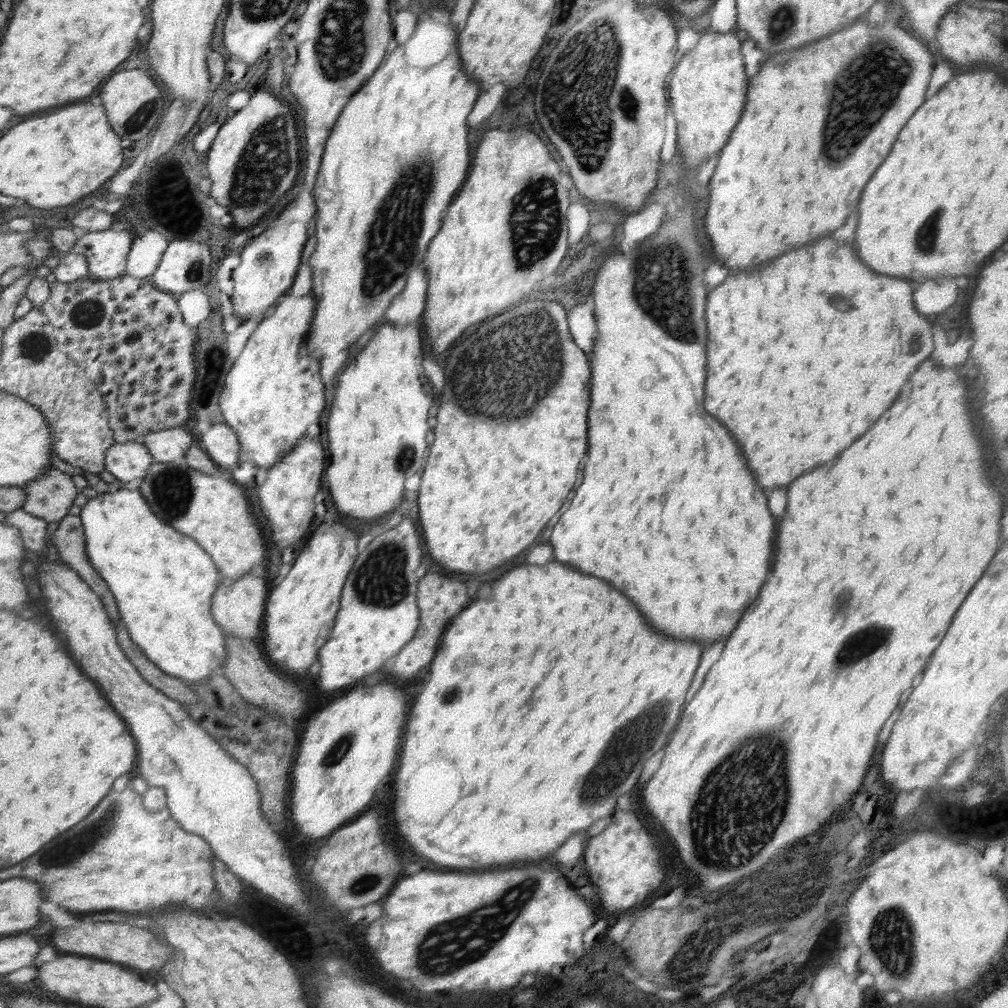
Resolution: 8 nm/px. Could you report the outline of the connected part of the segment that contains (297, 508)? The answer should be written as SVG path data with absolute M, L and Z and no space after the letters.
M304 435L280 461L268 468L268 478L260 486L258 496L261 510L272 526L272 539L280 546L280 550L296 546L310 528L310 522L315 516L314 496L321 488L327 455L319 438Z

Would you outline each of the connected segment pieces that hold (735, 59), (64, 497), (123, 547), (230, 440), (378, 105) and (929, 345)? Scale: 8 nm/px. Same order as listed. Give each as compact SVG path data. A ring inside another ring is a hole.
M707 30L700 34L698 43L676 62L674 75L668 79L667 96L674 104L676 120L680 120L676 152L680 150L689 176L700 168L700 162L722 150L744 111L748 77L740 53L742 42L743 37L736 30L726 33Z
M54 467L34 483L24 484L22 489L26 491L22 510L48 522L64 519L78 496L78 490L68 475Z
M120 487L115 493L106 492L104 494L98 494L81 507L79 515L84 528L87 558L91 562L94 570L103 578L110 591L112 591L121 616L121 622L126 626L126 630L128 630L133 641L143 650L151 662L166 674L188 680L188 682L208 682L208 676L212 672L219 672L220 666L226 660L226 647L224 647L225 632L213 619L213 614L210 612L210 608L212 608L212 596L214 596L214 592L216 592L216 588L218 588L218 584L224 579L224 576L214 564L210 553L206 553L201 548L202 546L194 539L183 535L182 532L178 532L172 526L162 522L150 510L145 497L142 496L139 490L131 491Z
M214 424L206 434L202 434L200 443L200 448L208 453L216 464L229 470L237 467L241 445L236 431L230 426Z
M441 5L439 7L432 7L424 14L420 14L420 18L418 18L414 32L410 39L408 39L408 42L394 48L390 56L384 60L384 64L380 65L370 79L348 99L348 103L342 109L336 124L332 127L332 131L330 131L328 140L326 140L316 182L314 188L312 188L312 195L314 195L314 203L316 203L317 208L315 231L318 239L315 251L310 256L309 262L312 271L311 290L312 295L316 297L316 312L314 312L310 330L308 330L308 342L306 342L306 349L308 349L307 360L322 362L320 358L324 356L324 350L328 346L332 346L334 340L338 340L338 336L344 332L346 326L348 326L348 332L344 332L340 336L340 340L346 342L352 348L358 338L360 338L360 335L364 335L371 326L376 328L383 322L384 311L392 304L392 298L398 292L402 292L402 288L404 288L404 284L408 280L408 274L424 258L430 240L438 234L438 228L442 224L445 210L466 180L468 166L471 163L470 156L468 155L470 146L467 140L468 126L466 126L466 120L468 120L481 90L480 81L476 81L474 77L470 77L465 70L462 70L460 58L450 60L448 64L442 64L444 58L448 60L448 58L454 58L454 56L460 54L458 52L458 46L460 46L458 34L460 32L454 27L454 24L450 23L450 16L452 16L452 11L448 10L448 8L442 8Z
M832 236L818 238L802 248L786 252L774 258L772 262L756 266L752 270L744 270L744 272L732 270L726 276L726 280L708 294L708 300L710 302L705 308L706 324L708 324L708 364L706 364L708 376L706 376L704 408L712 416L720 418L722 424L730 428L730 432L734 432L734 438L738 440L738 444L742 444L742 450L746 452L746 458L750 460L750 468L754 468L754 472L758 474L758 484L766 488L790 484L802 472L808 472L816 468L818 464L824 464L830 458L838 456L846 446L850 446L858 436L862 436L872 426L870 422L876 422L880 414L886 408L890 408L890 404L896 400L908 376L934 350L932 322L916 312L914 300L912 300L912 282L904 278L894 278L894 276L872 272L858 257L853 241L840 246Z

